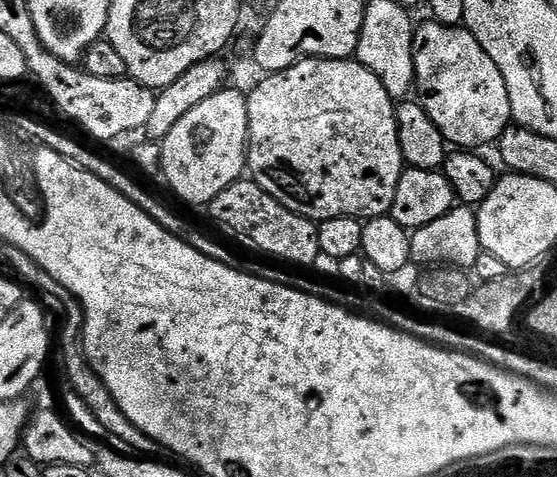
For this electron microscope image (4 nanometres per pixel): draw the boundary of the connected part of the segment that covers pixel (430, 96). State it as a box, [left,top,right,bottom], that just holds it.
[413,22,511,150]

